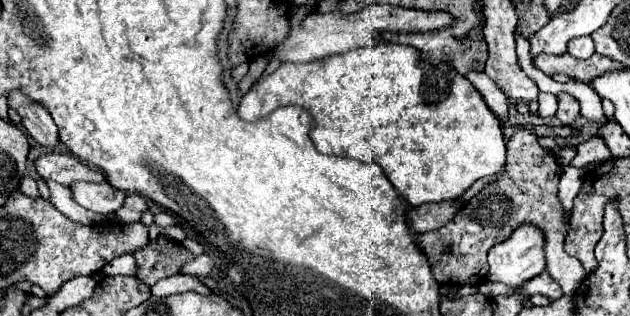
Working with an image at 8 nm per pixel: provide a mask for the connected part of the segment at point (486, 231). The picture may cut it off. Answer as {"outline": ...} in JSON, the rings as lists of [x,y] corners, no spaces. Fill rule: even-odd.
{"outline":[[[528,129],[516,131],[508,147],[508,163],[502,177],[488,183],[476,197],[472,197],[452,223],[418,235],[418,249],[424,251],[432,265],[432,275],[440,285],[480,285],[488,277],[488,249],[500,241],[506,241],[520,223],[538,225],[544,233],[546,271],[562,287],[564,295],[574,295],[584,281],[584,269],[580,261],[564,251],[564,239],[568,223],[564,221],[564,209],[558,201],[558,181],[562,167],[550,151],[544,151],[536,143],[536,135]]]}

